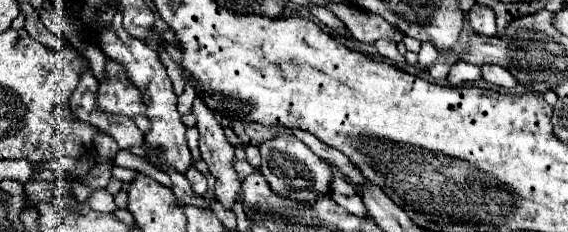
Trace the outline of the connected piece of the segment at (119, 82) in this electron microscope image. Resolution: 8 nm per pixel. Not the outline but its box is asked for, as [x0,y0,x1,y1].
[97,58,147,116]

